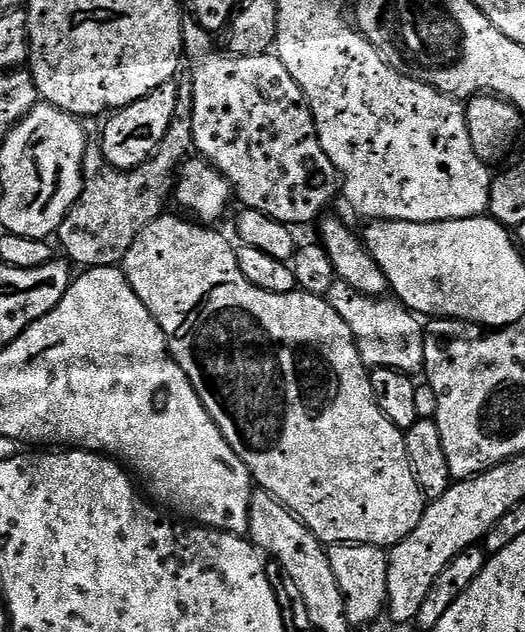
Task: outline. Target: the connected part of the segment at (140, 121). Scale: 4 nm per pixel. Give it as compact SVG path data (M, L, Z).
M178 83L162 84L145 98L108 115L107 125L104 126L97 144L105 162L122 172L132 172L145 163L155 153L157 146L161 146L161 138L165 138L165 130L169 130L169 122L173 122L173 110L177 108L178 97Z

